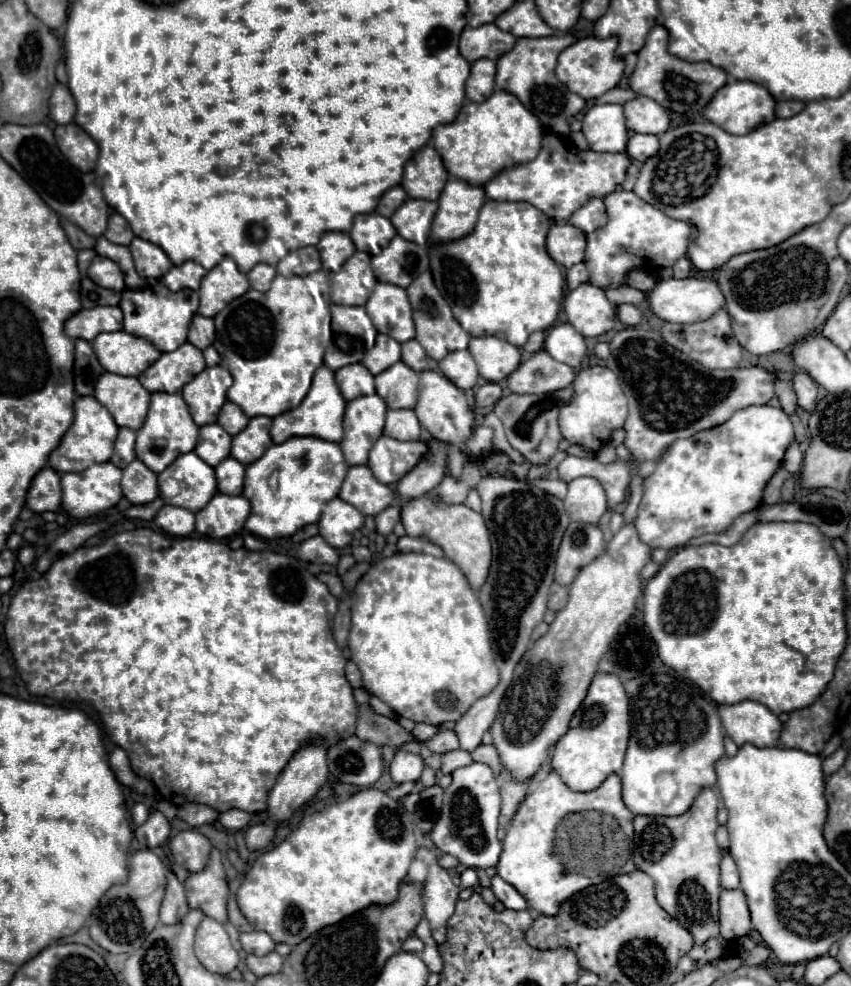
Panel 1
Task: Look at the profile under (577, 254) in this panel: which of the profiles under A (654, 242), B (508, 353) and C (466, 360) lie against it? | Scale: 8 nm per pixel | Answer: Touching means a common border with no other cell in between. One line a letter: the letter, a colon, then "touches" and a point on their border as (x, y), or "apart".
A: touches (585, 248)
B: apart
C: apart

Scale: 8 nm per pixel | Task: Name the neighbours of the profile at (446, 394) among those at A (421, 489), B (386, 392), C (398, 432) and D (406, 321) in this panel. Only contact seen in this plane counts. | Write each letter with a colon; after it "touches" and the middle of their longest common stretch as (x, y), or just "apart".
A: touches (447, 448)
B: touches (417, 391)
C: touches (417, 418)
D: apart

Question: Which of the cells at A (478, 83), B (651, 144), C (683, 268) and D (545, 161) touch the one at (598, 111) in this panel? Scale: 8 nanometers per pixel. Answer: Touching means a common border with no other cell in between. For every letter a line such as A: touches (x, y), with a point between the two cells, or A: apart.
A: apart
B: touches (627, 142)
C: apart
D: touches (611, 152)

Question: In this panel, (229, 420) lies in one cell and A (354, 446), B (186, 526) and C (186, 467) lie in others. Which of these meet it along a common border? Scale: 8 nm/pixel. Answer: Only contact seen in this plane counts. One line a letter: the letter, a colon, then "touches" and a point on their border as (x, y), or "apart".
A: apart
B: apart
C: apart

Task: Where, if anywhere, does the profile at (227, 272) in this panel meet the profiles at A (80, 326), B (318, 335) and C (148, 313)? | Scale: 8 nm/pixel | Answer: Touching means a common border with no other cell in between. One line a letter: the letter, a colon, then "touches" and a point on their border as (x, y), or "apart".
A: apart
B: touches (231, 302)
C: touches (199, 301)

